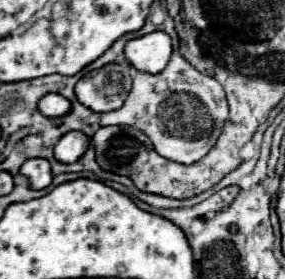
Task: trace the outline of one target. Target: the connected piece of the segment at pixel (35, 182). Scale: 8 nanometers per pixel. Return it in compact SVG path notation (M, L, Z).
M44 158L26 160L20 168L20 174L30 180L30 186L34 190L42 190L52 184L52 170L50 170L48 160L44 160Z

